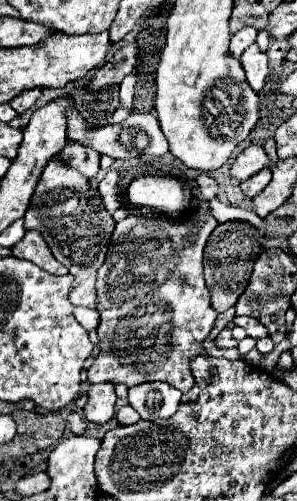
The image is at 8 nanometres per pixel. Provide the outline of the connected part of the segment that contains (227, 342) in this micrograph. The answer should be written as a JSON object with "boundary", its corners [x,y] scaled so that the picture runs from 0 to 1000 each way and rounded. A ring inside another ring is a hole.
{"boundary":[[[758,655],[758,659],[744,659],[737,671],[724,675],[724,691],[731,691],[731,695],[785,695],[785,691],[798,691],[798,679],[778,671],[778,659]]]}

